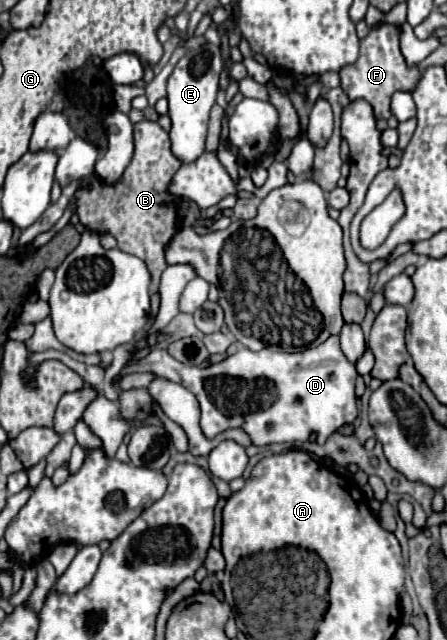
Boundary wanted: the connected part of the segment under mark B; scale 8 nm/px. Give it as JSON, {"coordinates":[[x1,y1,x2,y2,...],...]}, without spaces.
{"coordinates":[[139,121,133,125,133,159,129,161,121,181,117,185,93,185,77,189,77,215,79,221,95,233,111,233,117,239,117,247,125,253,137,255,145,261,151,285,149,291,157,293,159,277,165,263,165,247,177,233,177,197,173,197,167,187,175,171,181,167,181,161,173,157,167,131,155,121]]}

